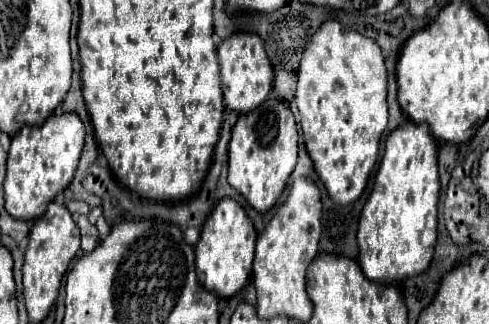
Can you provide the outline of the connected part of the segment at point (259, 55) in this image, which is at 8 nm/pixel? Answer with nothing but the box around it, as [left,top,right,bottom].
[218,32,274,114]

